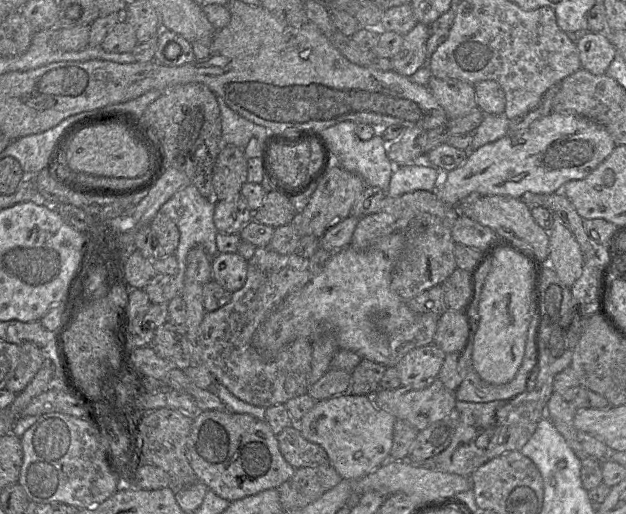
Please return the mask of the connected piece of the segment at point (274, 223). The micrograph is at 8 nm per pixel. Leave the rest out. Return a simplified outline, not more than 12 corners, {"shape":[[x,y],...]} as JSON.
{"shape":[[271,190],[253,220],[276,228],[293,223],[289,197]]}

